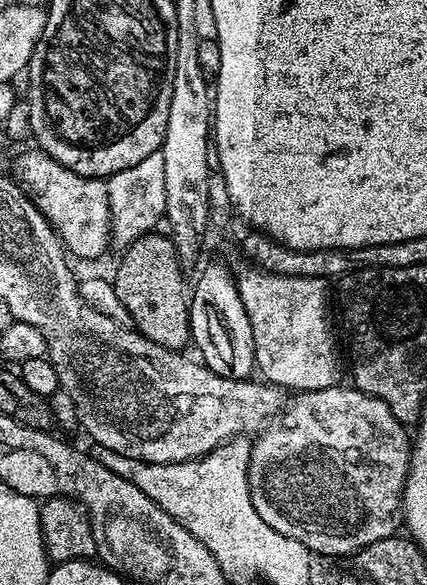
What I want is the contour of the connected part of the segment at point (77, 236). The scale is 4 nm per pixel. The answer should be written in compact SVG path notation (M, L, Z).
M29 148L29 152L22 153L16 160L20 167L19 183L37 210L52 225L67 255L78 258L98 258L105 255L112 240L112 211L107 183L94 176L74 174L74 170L66 170L62 162L54 162L54 158L46 155L41 148Z

